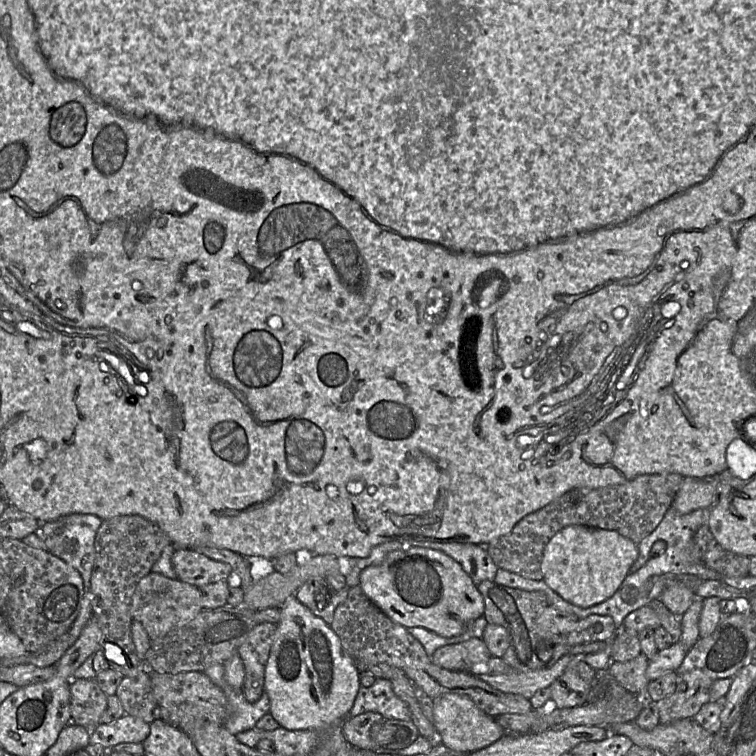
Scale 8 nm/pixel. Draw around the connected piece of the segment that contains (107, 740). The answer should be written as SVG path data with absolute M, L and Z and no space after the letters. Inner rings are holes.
M125 714L110 724L99 724L90 732L90 744L100 745L108 752L121 743L143 743L150 735L150 724Z

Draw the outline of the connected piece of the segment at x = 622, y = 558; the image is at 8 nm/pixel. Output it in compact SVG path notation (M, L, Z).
M570 525L557 532L544 549L543 580L566 601L588 608L604 602L618 590L638 555L638 544L616 531Z

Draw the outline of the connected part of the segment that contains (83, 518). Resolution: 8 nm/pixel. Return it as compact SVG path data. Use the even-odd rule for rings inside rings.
M74 513L61 516L54 521L43 522L39 529L48 551L76 569L81 574L84 582L84 597L81 602L81 608L77 618L69 629L70 644L72 645L77 640L84 626L93 616L90 586L93 565L96 557L94 541L97 530L101 526L102 521L101 518L93 514L81 513L81 515L78 515L77 513Z

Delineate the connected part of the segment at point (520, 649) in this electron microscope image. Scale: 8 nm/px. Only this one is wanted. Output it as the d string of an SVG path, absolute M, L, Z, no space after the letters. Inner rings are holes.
M489 580L481 582L477 589L484 598L486 621L503 626L509 633L509 646L503 656L509 666L520 671L545 669L568 653L570 646L565 635L545 631L537 624L538 616L549 606L544 592L511 588Z

